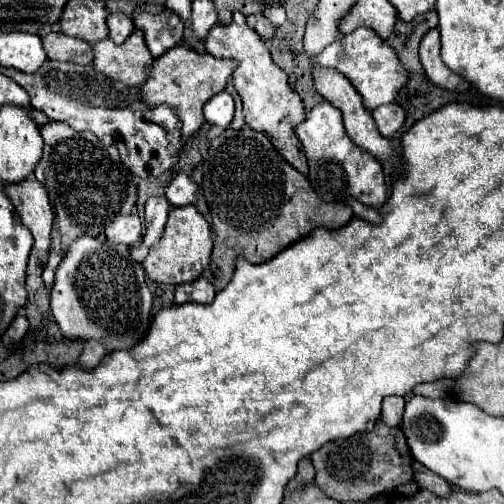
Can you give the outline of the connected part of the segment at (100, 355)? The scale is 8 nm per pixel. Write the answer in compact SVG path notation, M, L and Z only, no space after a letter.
M86 341L84 349L82 349L82 355L78 359L78 365L82 369L90 371L90 369L94 369L94 367L100 365L100 361L104 359L104 355L106 355L106 351L104 351L102 343L98 343L98 341Z

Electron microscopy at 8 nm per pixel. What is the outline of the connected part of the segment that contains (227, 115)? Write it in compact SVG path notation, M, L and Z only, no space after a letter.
M222 91L214 95L206 105L204 105L204 117L212 125L228 127L234 119L234 99L228 91Z

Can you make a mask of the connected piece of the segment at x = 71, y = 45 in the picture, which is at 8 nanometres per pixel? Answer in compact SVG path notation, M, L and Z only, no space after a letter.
M52 31L42 39L42 43L48 59L52 61L68 61L78 65L92 63L92 45L82 39L70 35L66 37L62 31Z

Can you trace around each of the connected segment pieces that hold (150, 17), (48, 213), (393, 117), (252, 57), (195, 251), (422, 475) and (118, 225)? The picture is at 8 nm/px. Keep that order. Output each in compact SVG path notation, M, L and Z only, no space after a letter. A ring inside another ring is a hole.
M168 7L162 13L140 11L132 17L132 21L134 21L136 29L144 31L148 51L154 59L162 57L166 51L170 51L178 43L182 43L182 35L184 35L182 19ZM170 23L172 23L172 29L168 29Z
M26 177L20 183L8 183L4 187L8 199L16 207L22 223L34 235L34 247L28 261L30 275L42 275L42 269L48 259L50 249L50 231L52 231L52 209L48 201L48 193L36 177Z
M396 103L382 105L382 107L374 109L374 111L372 111L372 117L374 117L374 121L376 121L378 131L380 131L384 137L388 137L388 139L392 139L394 133L404 125L404 111L402 111L402 107L398 107Z
M236 11L232 15L232 23L230 25L226 25L226 27L214 25L210 29L204 45L206 45L206 51L210 55L218 57L218 59L226 57L226 59L238 61L238 67L232 73L232 79L234 79L234 87L236 87L238 95L242 97L244 119L246 119L248 127L258 131L258 133L266 133L270 137L270 141L274 143L276 151L294 169L298 169L300 173L306 175L308 173L306 157L304 157L300 141L298 141L298 137L294 133L298 123L302 123L302 119L306 117L304 115L304 107L302 107L302 99L288 85L288 77L284 75L284 71L274 65L266 41L246 23L246 17Z
M184 205L184 207L174 207L170 211L168 223L164 227L162 239L150 249L148 257L144 259L144 271L152 281L158 283L172 283L172 285L180 285L180 283L188 283L200 277L202 269L208 265L210 261L210 253L212 253L212 229L208 225L208 221L198 213L198 209L194 205Z
M414 461L412 469L414 469L414 481L418 483L420 489L432 491L438 497L446 497L450 493L450 485L442 477L438 477L436 473L430 473L422 463Z
M138 215L128 217L116 217L110 227L106 227L106 239L110 243L122 243L122 245L134 245L142 237L142 225Z

